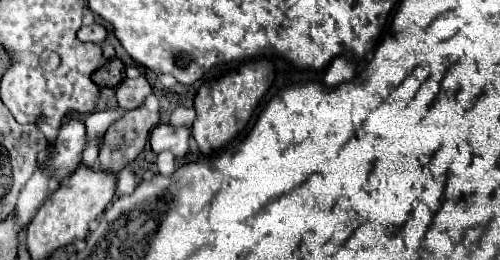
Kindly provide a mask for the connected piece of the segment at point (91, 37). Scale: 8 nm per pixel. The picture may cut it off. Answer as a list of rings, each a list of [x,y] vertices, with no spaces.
[[[90,24],[90,26],[82,26],[78,30],[78,40],[82,42],[94,42],[94,44],[102,44],[106,40],[106,28],[100,24]]]

